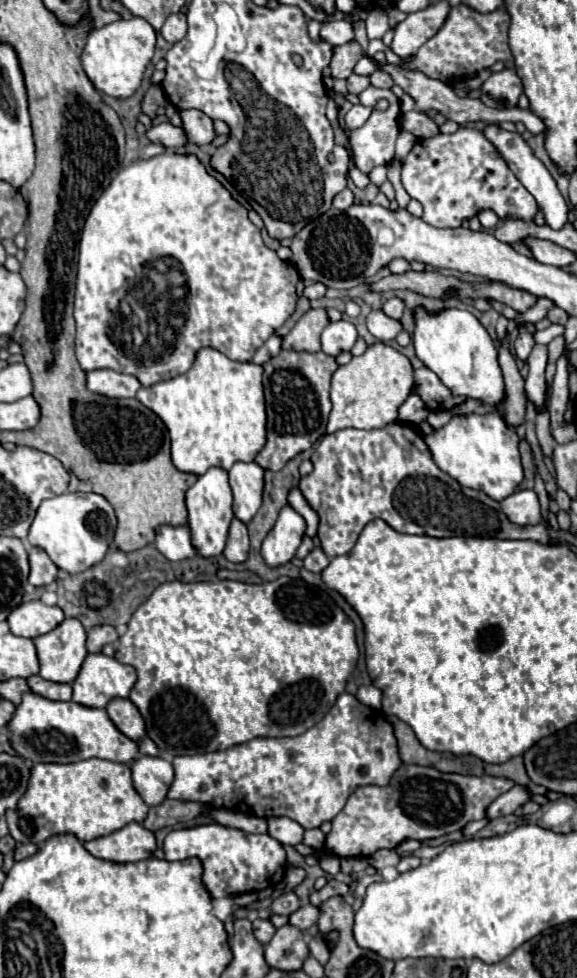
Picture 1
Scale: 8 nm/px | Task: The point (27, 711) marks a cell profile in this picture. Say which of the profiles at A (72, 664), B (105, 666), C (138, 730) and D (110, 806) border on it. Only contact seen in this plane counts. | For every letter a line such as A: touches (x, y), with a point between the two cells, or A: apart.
A: apart
B: touches (87, 706)
C: touches (118, 728)
D: touches (83, 759)

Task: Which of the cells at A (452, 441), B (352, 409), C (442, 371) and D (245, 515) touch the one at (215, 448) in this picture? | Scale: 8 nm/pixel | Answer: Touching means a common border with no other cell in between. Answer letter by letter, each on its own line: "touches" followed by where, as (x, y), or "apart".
A: apart
B: apart
C: apart
D: touches (241, 461)

